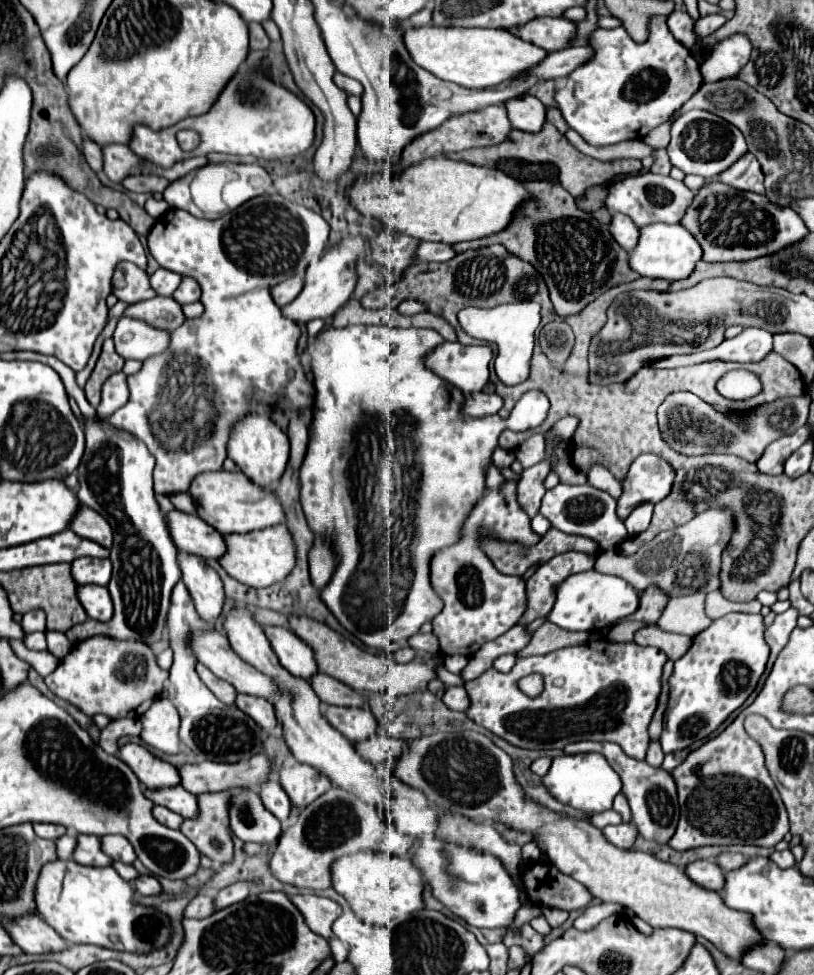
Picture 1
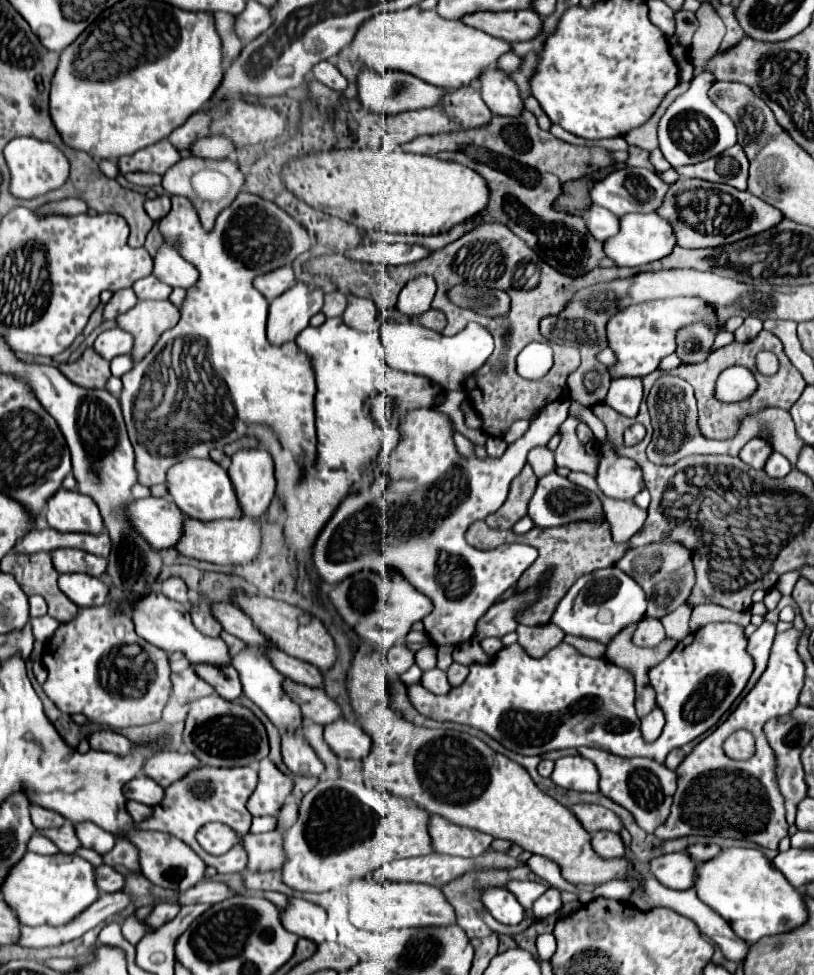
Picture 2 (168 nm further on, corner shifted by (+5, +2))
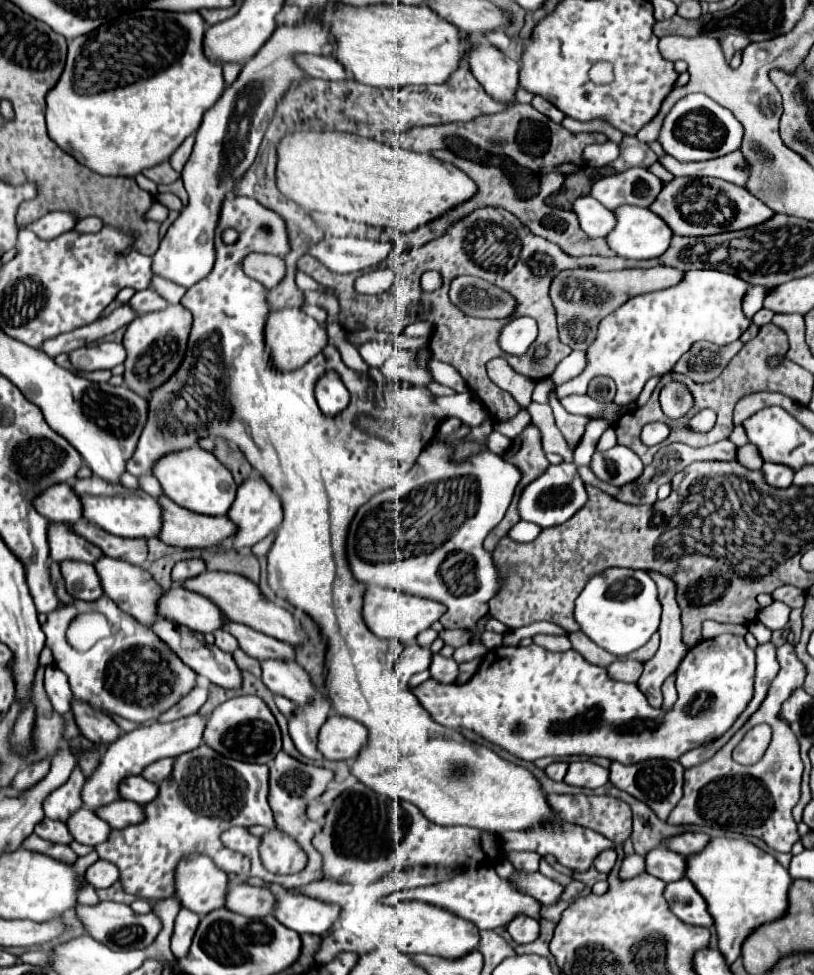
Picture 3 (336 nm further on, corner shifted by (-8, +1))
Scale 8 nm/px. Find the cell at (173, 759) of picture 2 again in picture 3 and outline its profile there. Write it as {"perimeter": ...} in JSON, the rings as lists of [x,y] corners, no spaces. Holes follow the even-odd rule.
{"perimeter":[[[175,759],[155,761],[149,767],[145,767],[145,771],[141,773],[141,777],[145,777],[147,781],[153,781],[153,783],[161,783],[163,779],[167,779],[173,773],[173,765],[175,765]]]}

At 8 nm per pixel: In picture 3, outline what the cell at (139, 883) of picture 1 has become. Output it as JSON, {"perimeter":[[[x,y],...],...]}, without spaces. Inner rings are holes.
{"perimeter":[[[97,861],[87,869],[87,881],[95,887],[95,889],[107,889],[113,883],[117,883],[119,879],[119,871],[113,863],[107,861]]]}

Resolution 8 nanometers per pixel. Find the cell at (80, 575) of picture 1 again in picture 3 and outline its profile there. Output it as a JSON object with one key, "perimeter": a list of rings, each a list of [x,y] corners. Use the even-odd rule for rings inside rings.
{"perimeter":[[[51,523],[49,527],[49,549],[51,549],[51,559],[57,563],[67,559],[93,565],[97,559],[103,557],[101,549],[97,549],[93,543],[87,543],[83,537],[75,535],[69,527],[55,523]]]}

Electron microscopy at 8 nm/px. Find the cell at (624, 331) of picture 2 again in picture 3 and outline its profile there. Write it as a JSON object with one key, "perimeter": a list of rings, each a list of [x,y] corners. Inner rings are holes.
{"perimeter":[[[701,269],[687,271],[685,279],[669,289],[645,293],[629,299],[617,311],[607,315],[599,323],[597,339],[587,349],[587,367],[575,379],[557,387],[557,397],[583,395],[589,381],[595,375],[609,375],[617,383],[617,405],[635,401],[643,385],[657,375],[669,373],[679,357],[699,341],[711,341],[715,345],[729,345],[741,337],[751,321],[741,311],[741,299],[749,285],[729,273]]]}

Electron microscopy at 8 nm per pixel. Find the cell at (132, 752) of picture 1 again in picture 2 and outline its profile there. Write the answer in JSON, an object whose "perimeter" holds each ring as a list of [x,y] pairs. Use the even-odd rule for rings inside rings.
{"perimeter":[[[114,730],[90,732],[86,738],[88,738],[92,750],[104,750],[104,752],[120,754],[120,756],[124,756],[130,750],[130,740],[124,738],[122,734],[116,734]]]}

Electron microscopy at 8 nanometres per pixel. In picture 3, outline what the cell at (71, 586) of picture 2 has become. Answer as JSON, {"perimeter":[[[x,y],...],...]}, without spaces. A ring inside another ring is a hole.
{"perimeter":[[[65,561],[61,563],[61,573],[65,579],[67,593],[75,599],[93,601],[103,597],[101,579],[93,565],[89,563],[77,563],[77,561]]]}

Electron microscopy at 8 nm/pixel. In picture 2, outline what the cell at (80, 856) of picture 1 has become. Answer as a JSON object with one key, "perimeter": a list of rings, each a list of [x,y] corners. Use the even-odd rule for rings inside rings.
{"perimeter":[[[66,822],[60,828],[48,828],[48,830],[36,830],[36,832],[42,834],[42,836],[46,836],[48,840],[52,840],[60,848],[62,854],[74,854],[76,848],[80,848],[80,842],[78,842],[78,838],[76,838],[74,828],[72,828],[70,822]]]}

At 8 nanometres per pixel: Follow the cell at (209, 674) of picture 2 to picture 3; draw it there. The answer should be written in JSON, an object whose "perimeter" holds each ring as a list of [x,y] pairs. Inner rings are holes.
{"perimeter":[[[163,621],[163,623],[157,623],[153,627],[153,631],[183,659],[185,665],[189,665],[197,675],[207,677],[213,685],[219,685],[223,689],[239,689],[243,685],[243,673],[241,673],[239,665],[235,663],[233,655],[221,651],[215,645],[207,645],[203,641],[203,637],[199,637],[197,633],[193,633],[189,627],[185,627],[185,625],[173,625],[171,621]]]}

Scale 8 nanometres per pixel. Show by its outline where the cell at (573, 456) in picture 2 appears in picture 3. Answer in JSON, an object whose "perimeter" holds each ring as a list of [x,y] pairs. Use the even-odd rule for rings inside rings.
{"perimeter":[[[555,395],[551,397],[551,409],[553,409],[553,415],[555,415],[557,427],[561,429],[565,441],[569,443],[569,449],[575,451],[575,447],[579,445],[579,441],[581,441],[581,437],[583,437],[583,433],[585,433],[585,429],[587,429],[587,423],[593,421],[593,419],[585,419],[585,417],[581,417],[581,415],[571,415],[571,413],[567,413],[567,411],[561,407],[561,403],[559,403],[559,399],[557,399]]]}

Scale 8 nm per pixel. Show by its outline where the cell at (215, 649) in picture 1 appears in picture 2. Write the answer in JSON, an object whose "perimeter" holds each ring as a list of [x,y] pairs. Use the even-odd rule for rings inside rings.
{"perimeter":[[[150,592],[144,598],[140,598],[140,602],[136,602],[132,606],[132,622],[134,622],[134,630],[140,638],[144,638],[146,642],[160,646],[166,652],[184,652],[188,662],[192,664],[210,664],[210,666],[222,666],[228,664],[228,648],[224,644],[222,638],[208,638],[202,632],[198,632],[192,626],[190,620],[190,612],[184,604],[166,598],[162,592]]]}

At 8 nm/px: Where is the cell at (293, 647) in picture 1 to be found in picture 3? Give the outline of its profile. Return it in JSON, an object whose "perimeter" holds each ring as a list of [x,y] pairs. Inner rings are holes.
{"perimeter":[[[183,587],[165,591],[161,597],[161,615],[201,633],[213,633],[229,621],[211,599]]]}

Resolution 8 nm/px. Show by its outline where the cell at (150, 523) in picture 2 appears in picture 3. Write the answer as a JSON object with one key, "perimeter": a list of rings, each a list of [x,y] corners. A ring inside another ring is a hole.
{"perimeter":[[[89,477],[89,479],[77,479],[73,485],[75,493],[79,495],[83,503],[83,517],[101,529],[109,531],[111,535],[117,537],[141,537],[141,539],[157,539],[163,523],[163,509],[155,497],[145,495],[145,491],[135,491],[127,487],[117,487],[109,485],[99,477]]]}

